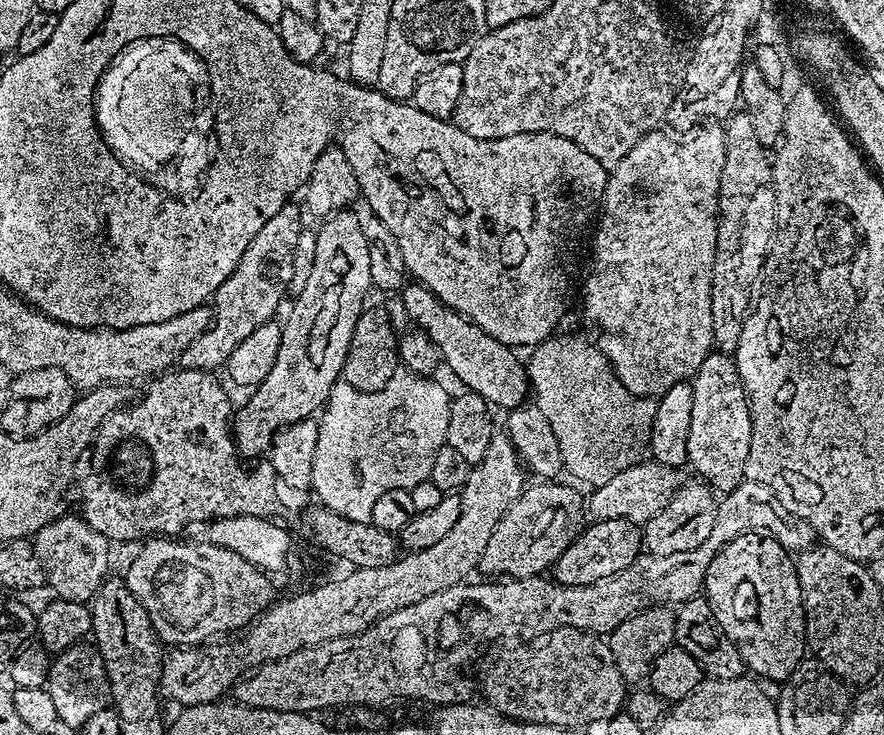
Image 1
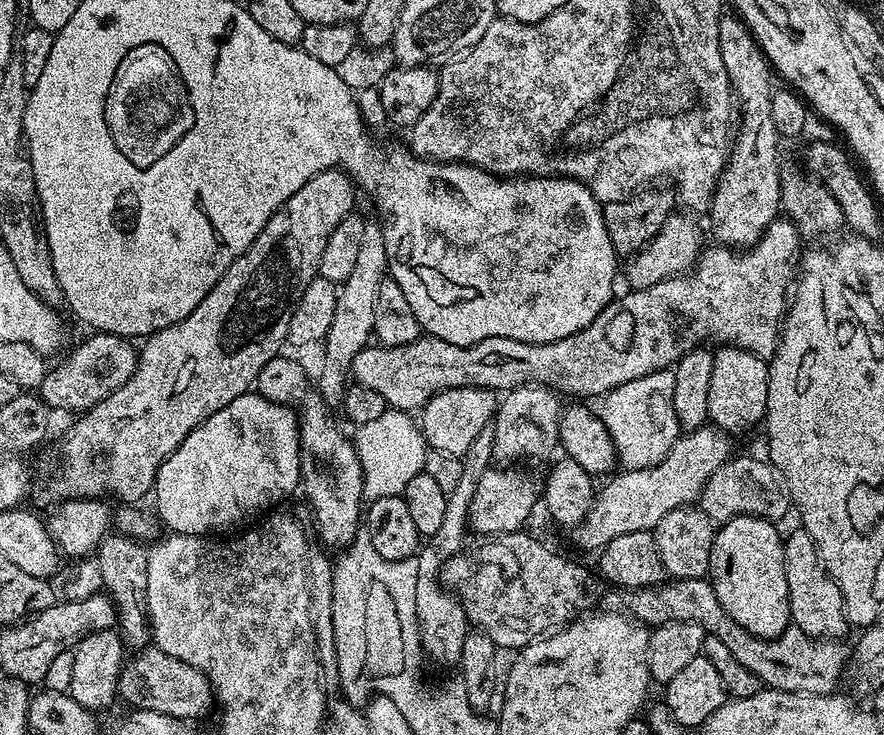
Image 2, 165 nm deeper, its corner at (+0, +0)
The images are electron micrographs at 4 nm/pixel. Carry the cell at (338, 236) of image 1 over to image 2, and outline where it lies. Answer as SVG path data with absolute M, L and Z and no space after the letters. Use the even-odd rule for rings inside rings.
M249 394L234 398L230 406L222 406L222 410L210 414L210 418L199 424L158 470L154 485L154 512L159 521L178 536L212 538L217 534L231 533L236 530L231 528L239 524L247 525L251 516L267 513L271 504L286 499L295 488L297 491L302 484L302 428L297 413L295 416L292 411L289 405L276 404L259 394Z

